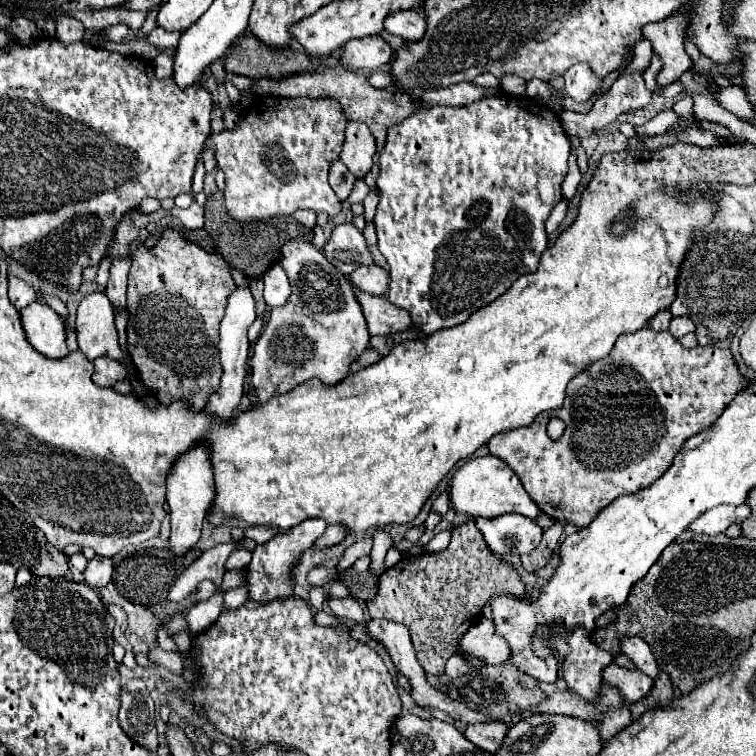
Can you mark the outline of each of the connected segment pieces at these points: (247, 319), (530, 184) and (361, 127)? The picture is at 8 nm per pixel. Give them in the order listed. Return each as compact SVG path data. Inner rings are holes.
M237 286L233 290L233 294L229 296L229 304L225 308L225 316L221 320L221 340L219 340L219 354L221 354L221 368L223 368L223 376L221 376L221 384L219 388L211 394L209 398L209 406L205 410L217 412L221 418L229 420L239 406L241 394L243 394L243 382L247 376L245 364L249 358L249 340L247 340L247 328L253 324L255 320L255 300L249 288L245 286Z
M503 94L501 98L485 98L485 100L479 100L479 102L473 102L473 104L467 104L467 106L459 106L459 108L453 108L453 106L433 106L433 108L427 108L427 110L419 110L419 114L413 114L411 118L407 118L407 122L401 122L399 126L391 126L391 130L389 130L389 134L387 134L387 144L385 144L385 148L381 150L381 156L379 156L379 166L381 166L381 172L379 172L379 178L377 178L379 206L377 206L377 214L375 214L375 226L377 226L377 238L379 238L379 240L377 240L377 246L379 246L379 252L381 252L381 254L385 256L385 260L387 260L387 264L389 264L389 274L391 274L391 284L389 284L389 294L387 294L387 298L389 298L395 306L407 310L407 312L411 314L411 318L413 318L413 324L415 324L423 334L431 334L431 332L437 332L437 330L441 330L441 328L451 328L451 326L457 326L457 324L465 322L473 312L477 312L479 308L483 308L483 306L491 304L493 300L497 300L519 276L531 274L531 272L537 270L539 258L541 258L543 250L547 248L547 232L545 232L545 226L543 226L543 224L545 224L549 212L553 210L553 206L563 198L563 196L561 196L561 182L563 182L565 176L567 176L569 146L571 146L571 144L569 144L569 138L567 138L567 134L565 134L561 122L559 122L559 116L557 116L551 108L547 108L545 104L541 104L541 102L533 100L533 98L511 98L511 96L507 96L507 94ZM539 182L543 182L543 188L545 188L545 184L549 184L551 200L543 200L543 196L541 196L541 192L539 192L539 188L537 188Z
M347 120L345 126L345 142L341 150L341 162L349 168L355 178L363 178L373 166L375 154L375 138L371 130L363 122Z

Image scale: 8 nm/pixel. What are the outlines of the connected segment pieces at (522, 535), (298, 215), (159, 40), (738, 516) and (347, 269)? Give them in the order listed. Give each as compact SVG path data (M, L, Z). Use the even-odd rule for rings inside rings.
M501 514L495 518L475 518L475 524L485 534L489 548L499 556L529 554L539 542L543 530L519 514Z
M297 210L293 216L297 222L301 222L307 228L313 228L317 224L317 214L313 210Z
M157 26L149 36L147 36L147 40L153 44L153 46L157 46L157 48L169 48L169 46L177 46L179 44L179 38L181 38L181 32L169 32L169 30L165 30L165 28L161 28L161 26Z
M721 504L721 506L717 506L717 508L707 510L703 516L699 516L699 520L695 520L695 522L691 524L691 530L695 530L697 534L717 534L717 532L725 532L731 524L743 522L749 514L751 514L749 504L741 504L741 506Z
M351 222L339 224L333 228L329 242L325 244L325 254L343 270L343 274L351 274L359 266L371 266L373 254L369 252L369 244L359 228Z

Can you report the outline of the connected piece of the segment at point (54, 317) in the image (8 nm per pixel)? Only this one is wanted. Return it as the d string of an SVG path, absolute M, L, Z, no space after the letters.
M35 300L33 304L21 310L21 322L27 334L27 340L47 358L65 358L67 350L67 332L65 320L49 308L45 302Z

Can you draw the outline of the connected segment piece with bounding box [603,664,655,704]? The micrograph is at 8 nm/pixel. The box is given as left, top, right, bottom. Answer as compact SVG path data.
M609 664L607 670L603 672L603 680L607 686L615 686L621 690L621 694L627 698L627 702L637 702L643 700L651 688L653 688L653 678L649 678L645 672L641 670L625 670L619 668L615 664Z

